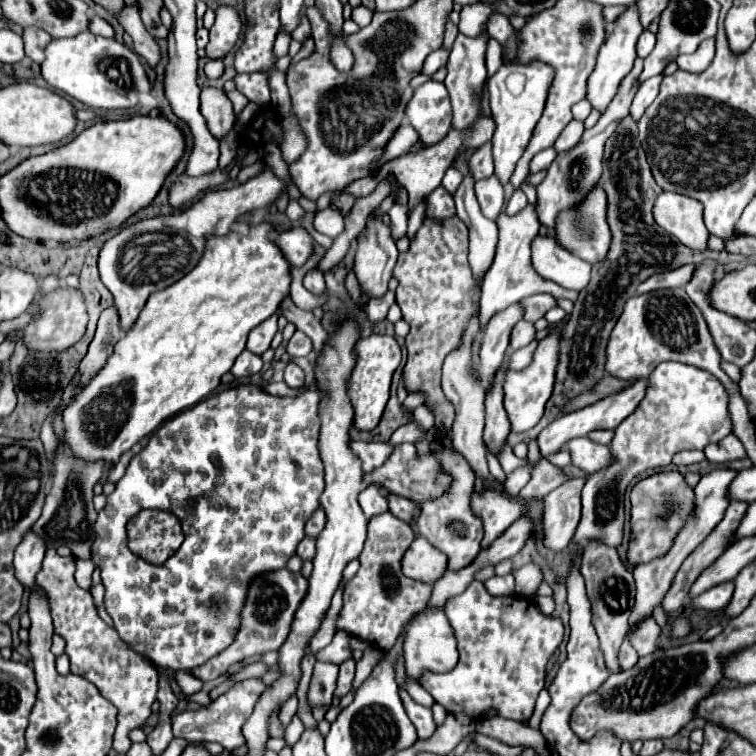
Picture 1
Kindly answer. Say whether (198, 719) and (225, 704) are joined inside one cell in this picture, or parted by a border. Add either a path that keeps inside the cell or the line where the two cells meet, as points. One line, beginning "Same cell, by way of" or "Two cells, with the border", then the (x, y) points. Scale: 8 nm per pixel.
Same cell, by way of (212, 711)

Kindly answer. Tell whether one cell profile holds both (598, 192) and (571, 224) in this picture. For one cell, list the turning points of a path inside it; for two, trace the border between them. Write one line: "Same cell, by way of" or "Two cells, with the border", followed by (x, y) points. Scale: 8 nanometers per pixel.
Same cell, by way of (588, 212)

